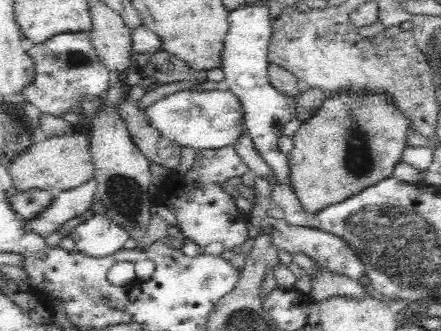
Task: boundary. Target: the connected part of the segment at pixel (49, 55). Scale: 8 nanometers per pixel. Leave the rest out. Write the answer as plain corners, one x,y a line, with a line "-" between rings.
87,33
60,34
48,42
27,47
27,52
36,66
36,77
32,87
25,91
24,98
45,113
61,116
75,106
78,95
100,97
111,88
111,73
97,57

